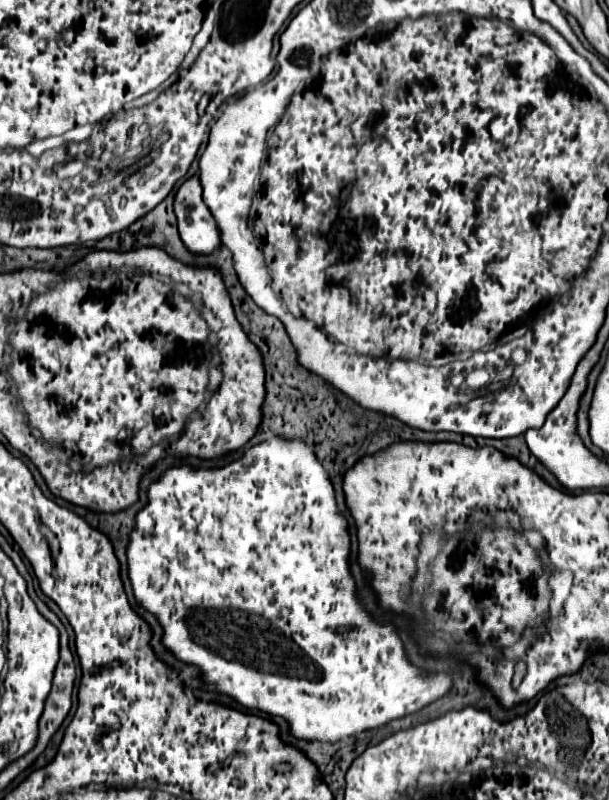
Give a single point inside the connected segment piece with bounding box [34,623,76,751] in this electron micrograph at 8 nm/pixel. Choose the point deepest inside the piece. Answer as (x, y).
(59, 700)

